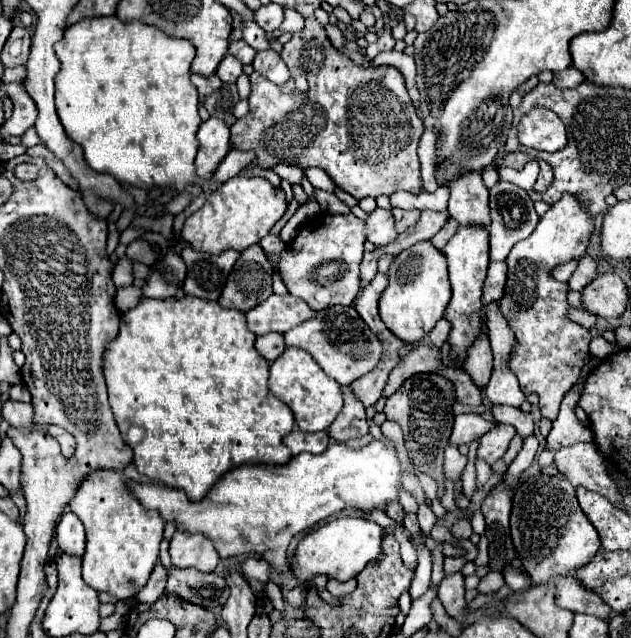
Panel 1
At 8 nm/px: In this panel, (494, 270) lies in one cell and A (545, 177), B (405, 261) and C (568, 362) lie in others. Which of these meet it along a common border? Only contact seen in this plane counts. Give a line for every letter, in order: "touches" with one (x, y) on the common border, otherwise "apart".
A: apart
B: apart
C: touches (505, 280)

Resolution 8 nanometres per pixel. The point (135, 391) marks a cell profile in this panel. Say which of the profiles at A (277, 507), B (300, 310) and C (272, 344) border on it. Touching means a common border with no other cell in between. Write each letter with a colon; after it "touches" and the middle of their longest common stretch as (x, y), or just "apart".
A: touches (218, 479)
B: touches (248, 327)
C: touches (259, 352)

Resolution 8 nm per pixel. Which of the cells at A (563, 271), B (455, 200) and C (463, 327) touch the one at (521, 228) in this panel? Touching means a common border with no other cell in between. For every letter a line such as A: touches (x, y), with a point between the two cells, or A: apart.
A: apart
B: touches (489, 208)
C: touches (488, 244)

